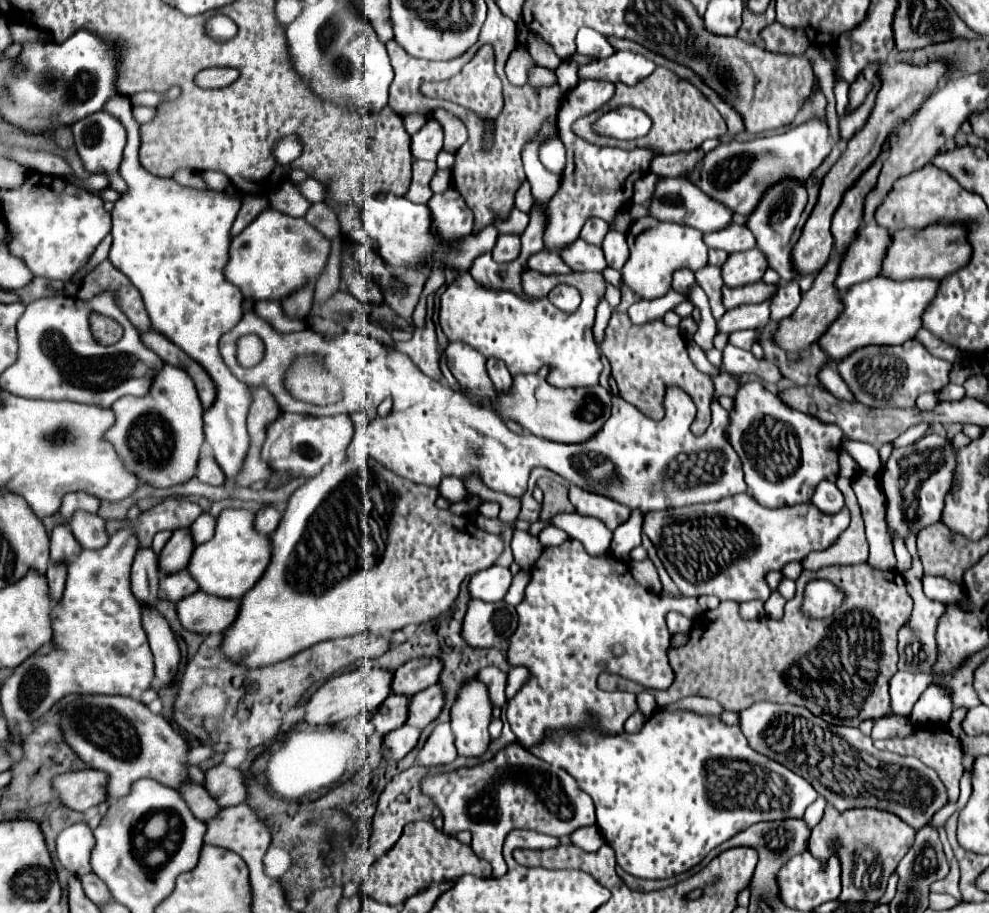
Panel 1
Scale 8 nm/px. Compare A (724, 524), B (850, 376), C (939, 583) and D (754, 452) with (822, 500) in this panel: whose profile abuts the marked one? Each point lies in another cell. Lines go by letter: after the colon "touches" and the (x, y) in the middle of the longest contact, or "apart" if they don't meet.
A: touches (822, 510)
B: apart
C: apart
D: touches (818, 483)

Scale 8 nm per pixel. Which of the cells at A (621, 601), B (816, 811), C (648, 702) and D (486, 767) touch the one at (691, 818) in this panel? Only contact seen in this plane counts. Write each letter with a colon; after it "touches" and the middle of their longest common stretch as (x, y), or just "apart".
A: touches (575, 732)
B: touches (809, 806)
C: touches (652, 714)
D: touches (570, 776)

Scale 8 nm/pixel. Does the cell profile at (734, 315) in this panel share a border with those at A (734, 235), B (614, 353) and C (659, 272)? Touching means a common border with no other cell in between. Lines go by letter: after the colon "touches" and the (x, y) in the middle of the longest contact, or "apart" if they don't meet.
A: apart
B: apart
C: apart

